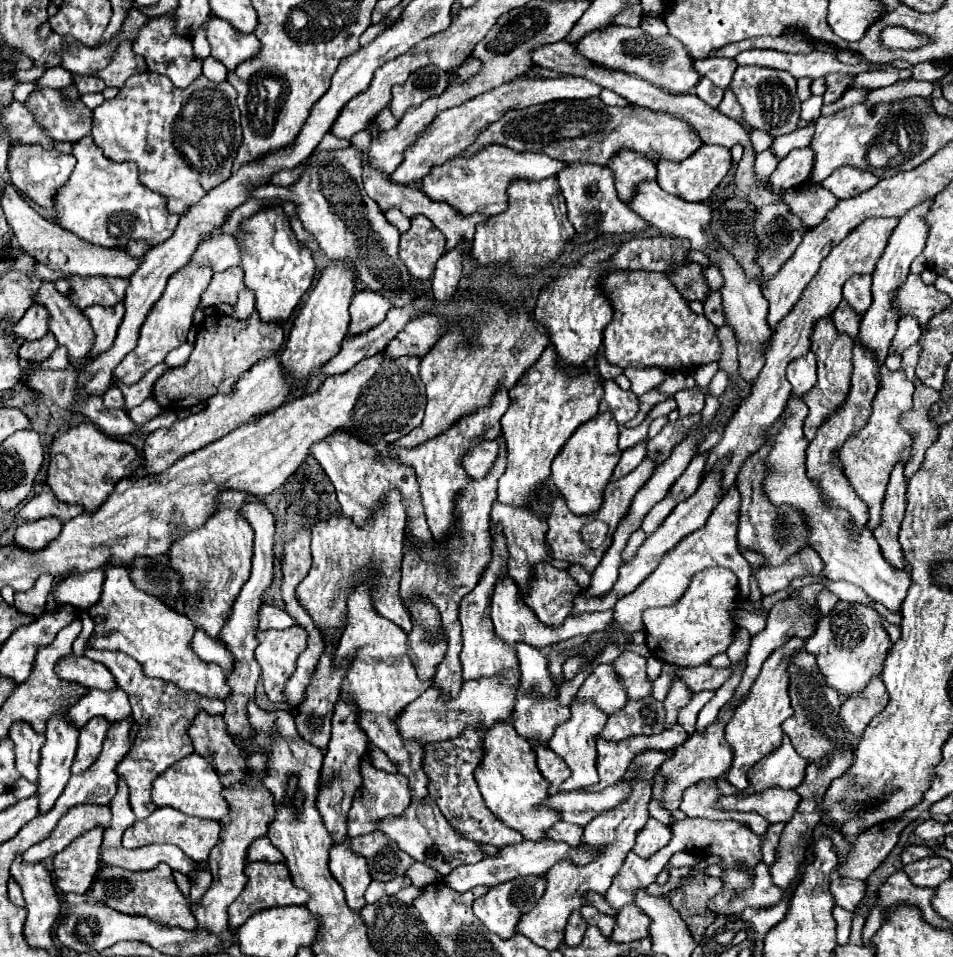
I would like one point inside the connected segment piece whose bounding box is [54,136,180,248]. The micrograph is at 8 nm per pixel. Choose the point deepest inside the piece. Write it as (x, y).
(104, 203)

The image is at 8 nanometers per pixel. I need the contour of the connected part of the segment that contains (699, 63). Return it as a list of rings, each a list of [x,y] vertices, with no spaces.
[[[708,58],[708,60],[694,60],[694,70],[700,76],[710,78],[718,88],[726,90],[738,64],[734,58]]]

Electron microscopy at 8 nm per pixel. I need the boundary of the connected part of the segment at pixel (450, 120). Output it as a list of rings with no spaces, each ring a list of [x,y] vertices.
[[[560,76],[560,78],[548,78],[548,80],[532,80],[532,78],[520,78],[514,82],[506,82],[494,90],[488,90],[460,106],[454,106],[450,110],[440,112],[426,128],[420,132],[412,146],[404,150],[402,164],[390,174],[390,180],[398,186],[412,186],[420,182],[434,166],[442,166],[448,158],[456,156],[464,148],[468,148],[478,134],[492,122],[500,120],[508,110],[512,108],[528,108],[534,104],[544,104],[550,100],[568,100],[568,98],[594,98],[600,96],[604,88],[594,84],[588,78],[580,76]]]

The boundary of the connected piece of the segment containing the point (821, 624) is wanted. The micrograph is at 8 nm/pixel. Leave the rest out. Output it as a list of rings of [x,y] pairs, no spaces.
[[[840,600],[832,614],[818,620],[814,636],[806,642],[806,650],[816,656],[828,684],[842,692],[842,696],[850,696],[882,672],[882,662],[890,650],[890,636],[884,628],[884,616],[876,608]]]

